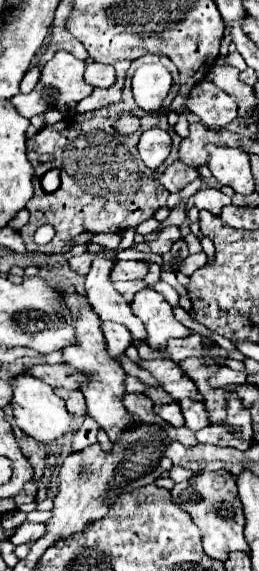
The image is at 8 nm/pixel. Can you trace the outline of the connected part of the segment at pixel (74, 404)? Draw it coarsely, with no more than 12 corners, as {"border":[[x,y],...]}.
{"border":[[54,390],[70,414],[86,414],[80,390]]}

